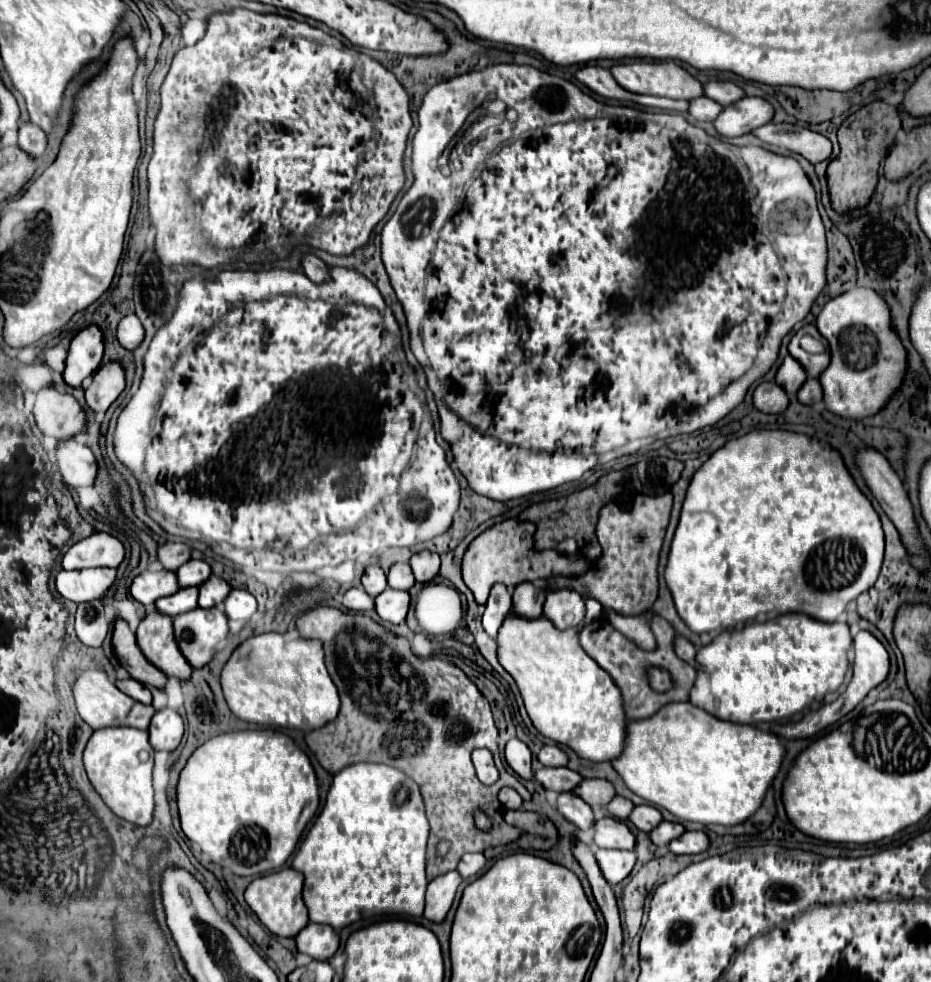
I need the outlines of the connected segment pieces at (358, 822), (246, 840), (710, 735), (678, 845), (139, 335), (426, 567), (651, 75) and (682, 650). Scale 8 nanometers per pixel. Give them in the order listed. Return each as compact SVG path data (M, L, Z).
M351 764L333 778L325 806L293 858L293 868L305 876L303 900L311 922L329 924L339 932L369 912L423 914L427 890L425 850L429 838L423 804L419 786L407 774L387 764Z
M242 730L211 738L209 742L205 742L203 746L199 746L191 754L185 768L181 770L181 778L179 778L179 784L177 784L177 804L179 804L179 816L181 816L181 830L185 832L185 836L191 842L199 844L201 850L215 864L221 864L223 868L229 868L237 876L259 876L259 874L265 874L269 870L281 868L287 862L287 858L293 854L293 850L296 850L298 842L304 834L302 832L317 813L319 802L319 786L307 754L301 748L297 748L297 744L287 734L283 734L279 730Z
M671 702L651 718L629 722L625 750L611 764L633 794L669 810L679 820L701 822L705 826L735 826L749 820L761 808L773 778L781 770L783 758L785 746L773 732L719 720L691 702Z
M683 832L679 838L669 842L669 852L673 854L699 854L707 850L709 838L705 832Z
M127 314L117 326L117 340L127 350L135 350L143 340L143 336L145 336L145 330L135 314Z
M429 550L417 552L411 556L409 566L411 566L417 582L423 582L423 584L431 582L439 572L439 554L429 552Z
M629 62L611 68L617 84L635 94L691 100L703 96L703 84L675 62Z
M683 636L675 638L675 652L683 662L689 662L689 664L695 662L695 648L687 638L683 638Z

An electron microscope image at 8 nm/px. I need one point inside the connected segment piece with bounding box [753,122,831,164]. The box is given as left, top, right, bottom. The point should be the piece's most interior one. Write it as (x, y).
(792, 137)

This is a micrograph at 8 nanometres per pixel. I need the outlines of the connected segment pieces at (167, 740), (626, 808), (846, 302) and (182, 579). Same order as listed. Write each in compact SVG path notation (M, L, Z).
M157 710L149 726L149 742L155 750L175 750L183 738L183 718L171 710Z
M615 796L615 798L609 802L609 806L605 806L605 808L607 808L607 812L609 812L613 818L617 818L617 820L627 820L633 804L631 804L627 798Z
M853 288L829 300L819 312L815 326L829 342L831 352L831 362L819 376L827 410L853 420L879 412L901 384L907 366L905 348L891 330L885 300L871 288Z
M189 560L175 574L177 574L179 586L189 588L189 586L201 586L211 576L211 568L203 560Z

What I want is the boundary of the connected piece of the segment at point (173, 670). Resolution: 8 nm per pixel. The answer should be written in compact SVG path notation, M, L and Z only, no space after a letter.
M149 614L137 628L137 644L143 650L145 658L157 666L167 678L179 678L181 682L189 680L193 668L181 654L175 636L171 618L165 614Z

